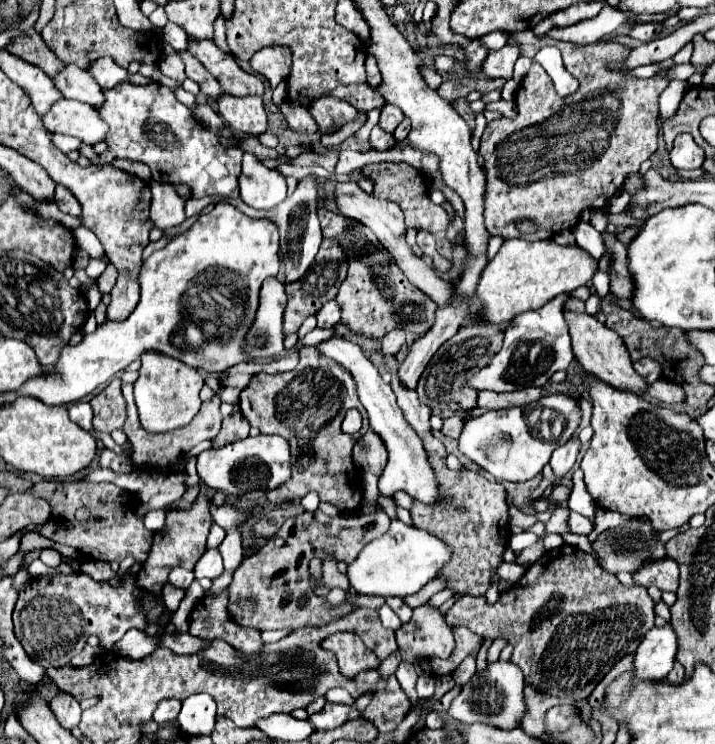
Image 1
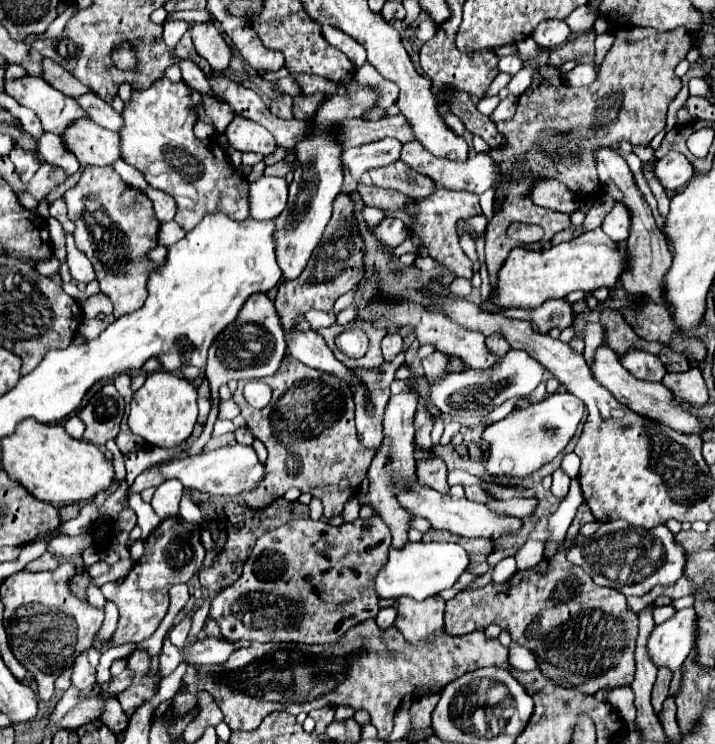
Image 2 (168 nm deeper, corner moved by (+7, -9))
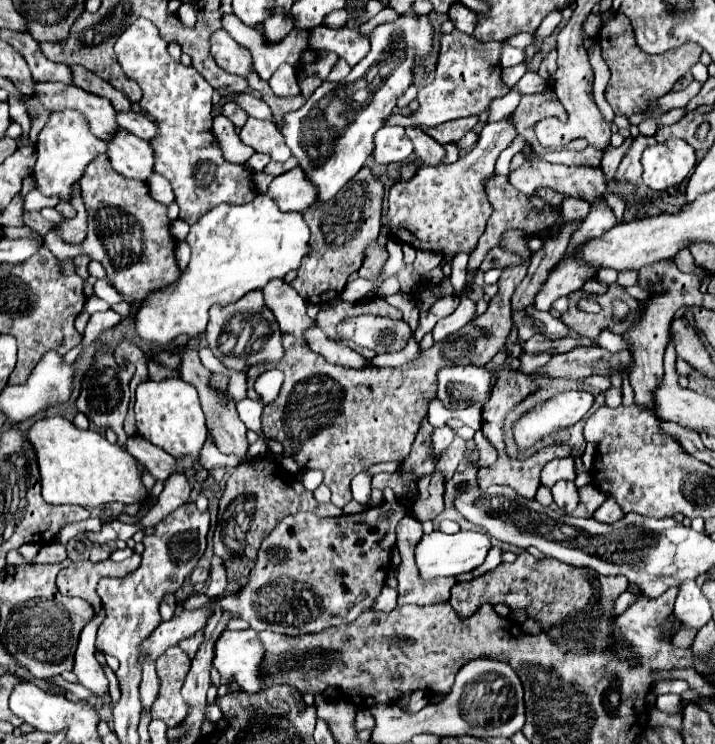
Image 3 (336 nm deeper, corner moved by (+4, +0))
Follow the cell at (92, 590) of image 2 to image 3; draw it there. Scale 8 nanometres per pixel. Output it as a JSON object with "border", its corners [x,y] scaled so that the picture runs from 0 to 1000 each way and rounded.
{"border":[[[144,823],[141,828],[136,828],[136,833],[127,833],[110,855],[110,868],[105,876],[105,898],[102,903],[108,906],[110,917],[127,927],[133,935],[152,935],[152,917],[150,909],[144,903],[144,898],[138,895],[138,890],[133,887],[133,855],[136,855],[136,844],[144,836]]]}

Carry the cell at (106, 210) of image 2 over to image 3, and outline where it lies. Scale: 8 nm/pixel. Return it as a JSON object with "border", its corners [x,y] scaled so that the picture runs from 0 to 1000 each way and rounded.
{"border":[[[141,210],[141,215],[130,215],[124,226],[119,226],[119,234],[110,245],[113,250],[113,263],[119,272],[119,280],[124,285],[124,315],[122,323],[113,325],[110,331],[91,328],[85,320],[77,320],[77,315],[63,317],[63,331],[85,347],[105,347],[108,341],[122,341],[127,349],[136,349],[144,355],[150,363],[150,371],[158,382],[158,387],[178,398],[178,401],[203,401],[211,390],[220,390],[225,384],[242,382],[250,371],[253,363],[245,349],[245,320],[236,309],[239,296],[234,293],[234,277],[217,272],[208,261],[208,250],[197,247],[197,242],[180,242],[161,231],[152,220],[150,210]]]}

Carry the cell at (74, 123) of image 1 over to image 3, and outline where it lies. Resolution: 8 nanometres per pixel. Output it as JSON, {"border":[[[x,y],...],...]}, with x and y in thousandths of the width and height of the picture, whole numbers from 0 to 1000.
{"border":[[[164,177],[164,183],[152,191],[152,215],[158,228],[166,234],[206,245],[214,234],[217,204],[211,191],[197,188],[180,177]]]}

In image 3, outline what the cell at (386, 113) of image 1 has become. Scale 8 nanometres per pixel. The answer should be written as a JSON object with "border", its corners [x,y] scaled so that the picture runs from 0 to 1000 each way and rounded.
{"border":[[[642,40],[617,48],[617,73],[608,94],[608,108],[586,121],[586,148],[575,156],[550,153],[541,167],[561,169],[614,169],[628,161],[670,156],[684,148],[687,134],[701,132],[712,124],[712,116],[701,108],[701,56],[667,56]]]}

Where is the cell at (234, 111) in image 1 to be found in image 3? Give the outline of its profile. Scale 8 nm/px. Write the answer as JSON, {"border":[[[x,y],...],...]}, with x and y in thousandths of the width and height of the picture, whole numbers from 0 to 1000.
{"border":[[[348,159],[345,167],[337,172],[334,183],[357,204],[376,207],[379,215],[385,215],[385,218],[399,218],[410,210],[399,194],[393,177],[387,175],[387,169],[382,164]]]}

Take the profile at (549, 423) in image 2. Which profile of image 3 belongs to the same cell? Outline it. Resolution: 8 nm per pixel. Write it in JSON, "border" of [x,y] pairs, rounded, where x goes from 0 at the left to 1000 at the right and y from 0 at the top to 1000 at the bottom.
{"border":[[[824,524],[787,527],[773,538],[751,546],[720,570],[720,594],[726,602],[745,599],[757,586],[776,583],[790,573],[810,567],[832,543],[832,532]]]}

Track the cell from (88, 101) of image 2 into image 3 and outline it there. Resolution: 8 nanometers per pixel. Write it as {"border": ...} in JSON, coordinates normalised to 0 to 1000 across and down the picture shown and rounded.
{"border":[[[166,151],[164,164],[169,167],[169,172],[200,188],[214,188],[220,183],[220,167],[192,151]]]}

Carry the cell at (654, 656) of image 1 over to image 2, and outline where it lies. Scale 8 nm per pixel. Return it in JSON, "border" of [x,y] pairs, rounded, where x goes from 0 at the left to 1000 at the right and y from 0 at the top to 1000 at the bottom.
{"border":[[[962,816],[945,821],[943,829],[915,843],[915,848],[906,856],[903,872],[912,891],[920,899],[926,897],[937,902],[951,899],[954,888],[962,883],[971,867],[971,835],[973,835],[973,821]]]}

